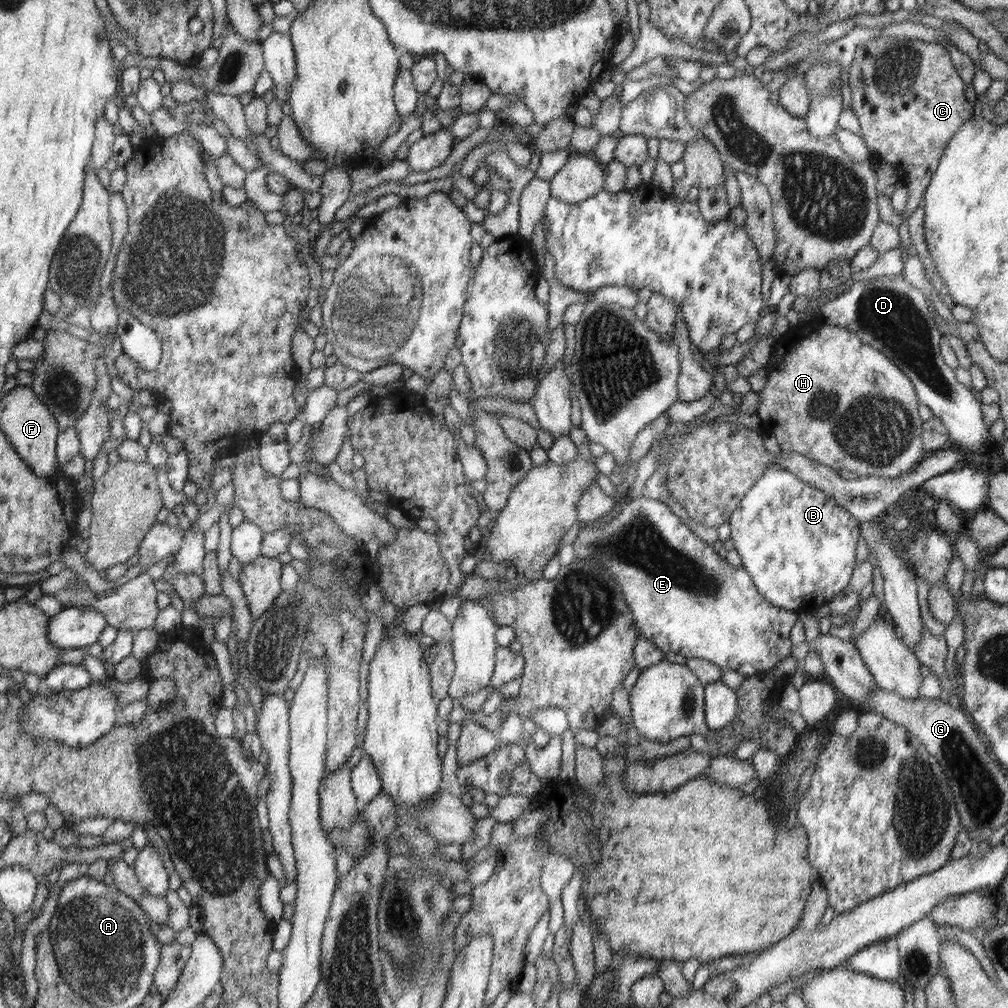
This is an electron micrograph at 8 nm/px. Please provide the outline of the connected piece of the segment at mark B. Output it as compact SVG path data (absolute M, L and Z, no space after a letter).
M771 464L763 478L732 513L728 524L732 527L729 538L733 540L735 549L741 556L742 567L754 579L767 601L777 607L800 614L811 614L850 584L850 576L856 566L858 519L840 506L833 496L803 482L790 471Z

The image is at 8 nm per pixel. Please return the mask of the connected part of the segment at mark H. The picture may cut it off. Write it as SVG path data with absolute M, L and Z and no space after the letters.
M817 320L809 325L792 327L788 332L776 340L770 361L764 367L767 370L768 380L766 386L758 392L758 410L756 414L760 417L760 427L763 435L772 435L776 437L782 451L796 452L811 459L816 459L825 466L839 473L840 470L848 470L855 473L857 477L885 477L894 479L912 472L921 463L924 456L924 442L920 438L923 432L914 432L922 428L922 420L918 416L918 395L915 387L908 375L892 359L887 358L883 352L875 350L856 335L854 331L847 330L846 327L832 325L822 320Z

